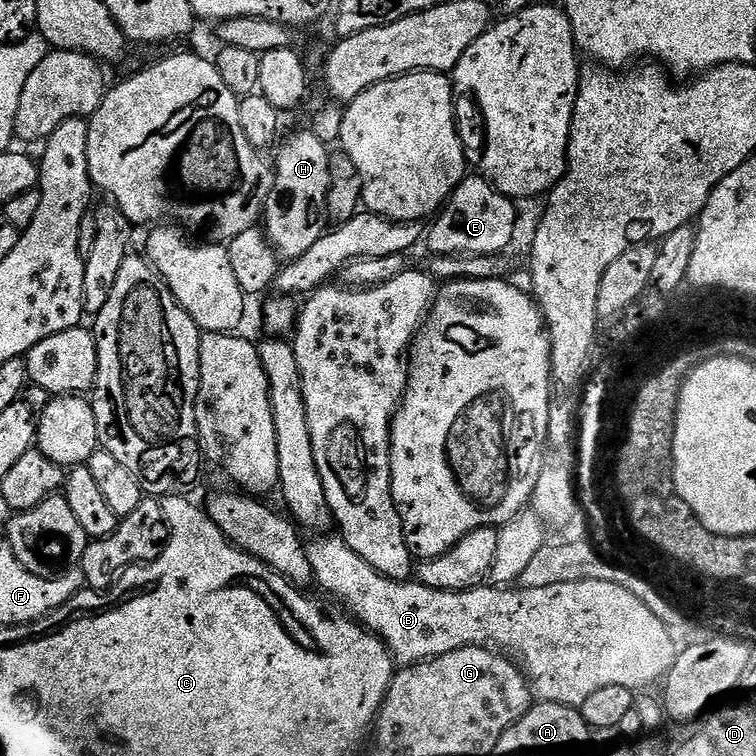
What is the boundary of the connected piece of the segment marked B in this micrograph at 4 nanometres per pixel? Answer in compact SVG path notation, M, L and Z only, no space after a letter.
M320 534L316 541L307 545L308 557L310 558L310 566L312 567L312 575L315 583L321 584L327 595L333 601L339 602L355 619L359 620L368 631L380 637L387 645L389 651L394 653L397 661L403 662L405 665L419 664L421 660L432 660L436 656L448 654L450 650L465 648L471 644L479 644L481 646L491 646L496 650L503 650L505 653L511 654L518 661L523 673L528 677L529 685L537 697L541 701L549 704L566 704L569 706L578 706L582 702L586 702L586 698L590 698L590 694L594 694L597 690L602 690L605 686L626 686L633 690L647 689L647 684L663 681L665 676L671 669L672 664L676 660L678 653L678 645L674 637L673 629L667 628L654 614L654 610L650 610L650 606L646 606L646 602L639 600L634 594L630 594L630 590L626 590L622 586L618 586L614 582L602 582L601 580L583 580L582 582L566 582L558 586L542 586L541 588L522 588L519 586L481 586L479 588L468 588L464 592L452 592L451 590L436 590L425 584L407 580L391 580L382 574L378 574L378 570L374 570L374 566L370 566L370 562L366 562L366 558L362 558L358 554L354 554L354 550L350 550L350 546L344 541L343 536L339 534Z

